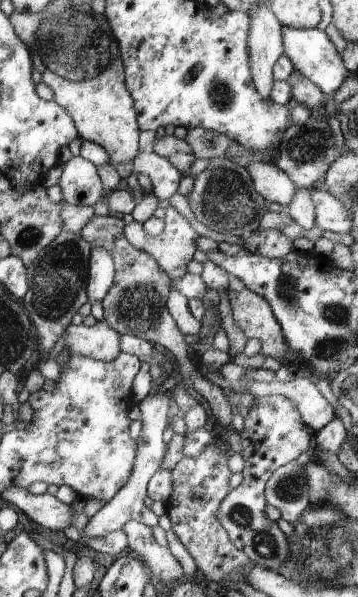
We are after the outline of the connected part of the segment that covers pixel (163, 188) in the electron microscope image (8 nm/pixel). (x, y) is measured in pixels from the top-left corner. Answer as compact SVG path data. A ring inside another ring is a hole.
M151 149L138 152L133 161L133 170L135 175L142 174L150 178L154 195L162 201L168 200L178 193L178 186L185 176L176 166L172 166L166 158L161 158Z

